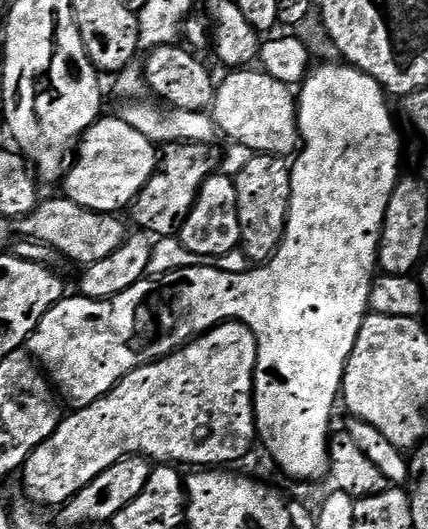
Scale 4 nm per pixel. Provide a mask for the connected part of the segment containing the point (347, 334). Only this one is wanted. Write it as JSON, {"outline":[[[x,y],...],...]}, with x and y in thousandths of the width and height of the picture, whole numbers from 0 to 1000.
{"outline":[[[806,117],[762,119],[755,127],[736,125],[701,159],[692,180],[692,208],[696,214],[696,253],[703,278],[682,308],[680,376],[675,406],[671,410],[666,452],[647,474],[621,497],[586,503],[582,512],[533,516],[516,503],[479,505],[465,501],[439,509],[411,509],[390,520],[343,524],[290,546],[290,554],[264,558],[259,565],[206,565],[180,561],[164,565],[147,561],[84,614],[70,631],[65,662],[89,682],[91,694],[107,703],[119,724],[126,726],[138,749],[157,764],[175,771],[215,766],[234,750],[255,743],[304,701],[332,694],[339,686],[357,686],[364,679],[381,679],[400,671],[416,658],[437,648],[439,637],[456,631],[453,595],[500,595],[512,588],[519,599],[544,599],[554,609],[575,611],[603,637],[603,696],[593,701],[593,794],[603,805],[600,828],[631,851],[631,860],[687,905],[755,905],[769,900],[776,888],[771,873],[771,798],[780,792],[780,760],[792,760],[799,743],[799,715],[813,690],[813,675],[832,652],[832,637],[841,629],[846,611],[864,588],[864,550],[874,544],[883,503],[883,465],[893,454],[893,427],[907,395],[907,380],[925,357],[939,316],[939,263],[930,257],[930,240],[911,219],[911,202],[902,197],[904,174],[869,146],[860,146],[834,127],[811,123]]]}

